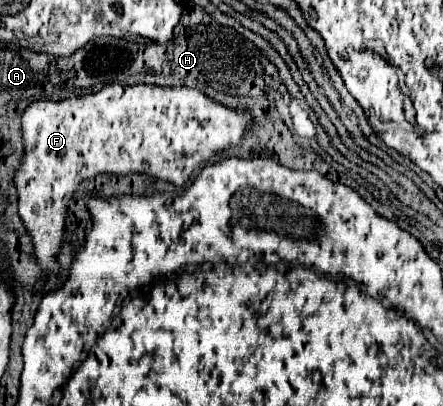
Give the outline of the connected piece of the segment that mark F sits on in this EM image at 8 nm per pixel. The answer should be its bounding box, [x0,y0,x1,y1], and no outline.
[16,83,250,271]

